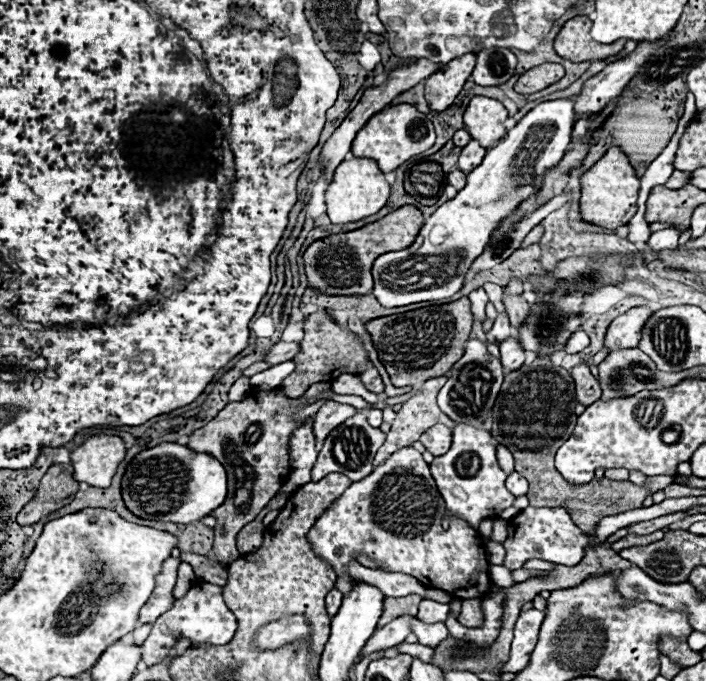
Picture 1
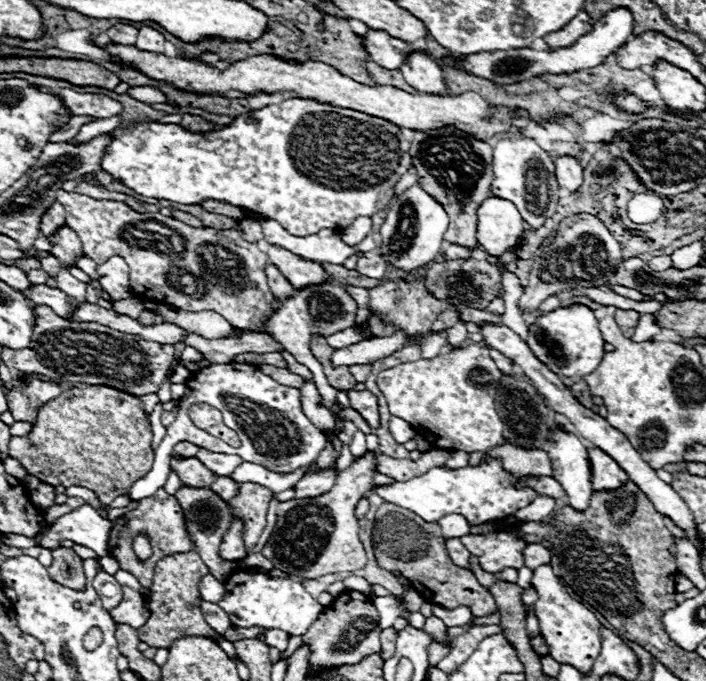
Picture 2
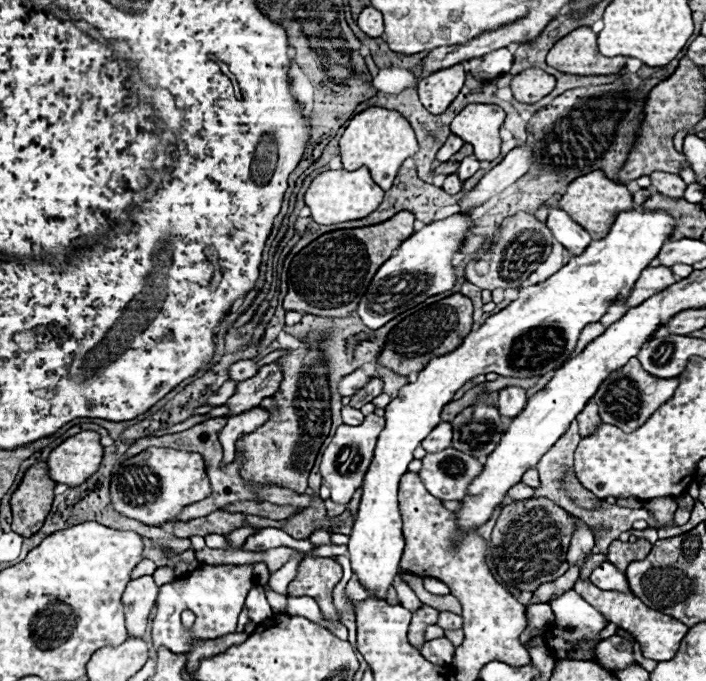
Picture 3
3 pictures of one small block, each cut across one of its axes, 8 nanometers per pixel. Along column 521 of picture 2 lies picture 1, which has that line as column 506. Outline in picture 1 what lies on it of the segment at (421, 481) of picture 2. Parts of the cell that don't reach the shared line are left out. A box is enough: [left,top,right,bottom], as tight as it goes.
[430,424,516,528]

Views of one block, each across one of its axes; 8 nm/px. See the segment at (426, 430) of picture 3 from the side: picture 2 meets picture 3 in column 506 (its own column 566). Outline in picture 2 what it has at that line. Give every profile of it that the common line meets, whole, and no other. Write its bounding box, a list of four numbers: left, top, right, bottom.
[526,304,604,378]

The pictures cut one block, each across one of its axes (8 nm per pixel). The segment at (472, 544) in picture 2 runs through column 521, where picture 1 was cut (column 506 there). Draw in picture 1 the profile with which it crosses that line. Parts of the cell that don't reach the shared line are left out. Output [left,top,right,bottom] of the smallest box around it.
[502,506,590,570]

